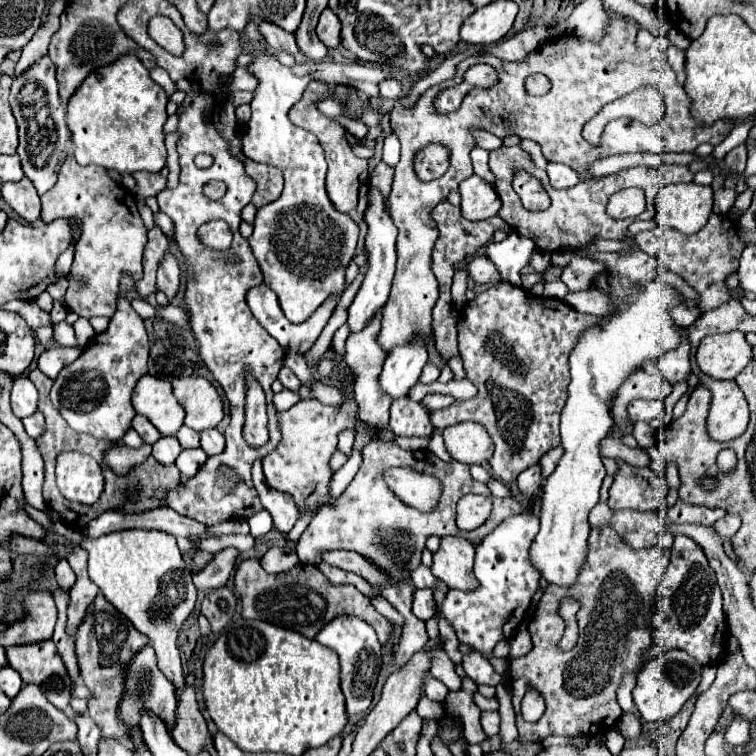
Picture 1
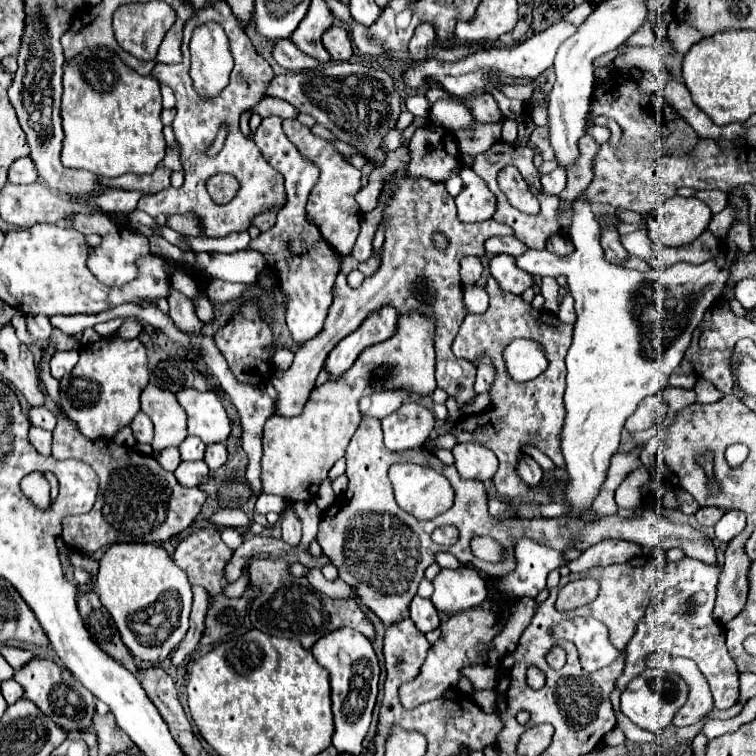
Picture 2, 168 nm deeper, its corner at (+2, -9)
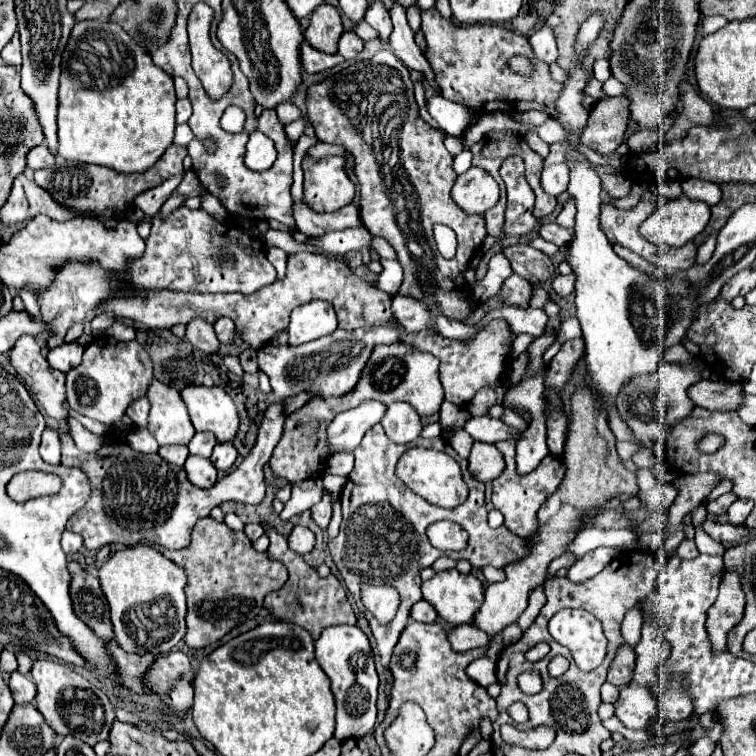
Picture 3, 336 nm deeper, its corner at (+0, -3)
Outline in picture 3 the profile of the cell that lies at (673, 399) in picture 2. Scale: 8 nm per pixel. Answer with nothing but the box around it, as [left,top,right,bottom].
[690,381,744,411]

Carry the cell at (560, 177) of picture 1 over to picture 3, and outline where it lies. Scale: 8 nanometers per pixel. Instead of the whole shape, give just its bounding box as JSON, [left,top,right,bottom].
[540,163,570,197]

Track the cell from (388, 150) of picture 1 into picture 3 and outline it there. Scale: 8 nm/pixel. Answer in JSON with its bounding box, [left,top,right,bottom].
[377,258,403,296]

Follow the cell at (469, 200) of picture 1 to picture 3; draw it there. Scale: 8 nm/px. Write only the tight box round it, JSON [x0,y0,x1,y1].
[452,167,498,215]

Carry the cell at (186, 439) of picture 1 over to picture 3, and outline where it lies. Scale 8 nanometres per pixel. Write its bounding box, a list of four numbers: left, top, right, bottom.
[188,433,218,457]

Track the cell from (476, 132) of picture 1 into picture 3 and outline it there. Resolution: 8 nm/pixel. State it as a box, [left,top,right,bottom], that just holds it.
[390,3,438,89]

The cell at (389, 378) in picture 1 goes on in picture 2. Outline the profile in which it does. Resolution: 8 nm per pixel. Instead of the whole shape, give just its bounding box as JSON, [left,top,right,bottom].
[360,391,410,419]

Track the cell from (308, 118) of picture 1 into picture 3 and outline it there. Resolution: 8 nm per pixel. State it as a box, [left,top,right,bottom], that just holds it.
[302,155,354,213]

